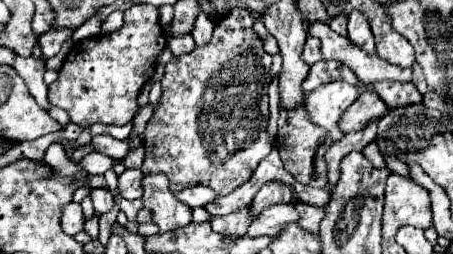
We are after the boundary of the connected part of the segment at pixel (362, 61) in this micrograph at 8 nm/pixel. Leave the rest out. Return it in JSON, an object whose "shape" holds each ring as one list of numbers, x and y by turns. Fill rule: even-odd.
{"shape":[[324,23,310,25,310,35,318,35,322,41,322,59,334,59,348,65,358,81,362,83,376,83,376,81,400,81,410,83,414,73,412,69,404,69,400,65,392,65,376,53,366,53,364,49,356,47,348,37,338,35]]}

